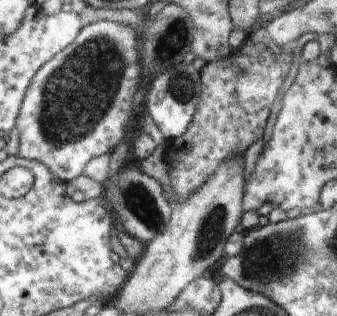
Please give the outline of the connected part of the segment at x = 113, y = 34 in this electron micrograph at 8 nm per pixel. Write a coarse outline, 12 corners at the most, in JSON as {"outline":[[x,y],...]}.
{"outline":[[84,24],[24,95],[17,156],[61,182],[124,140],[137,30]]}

